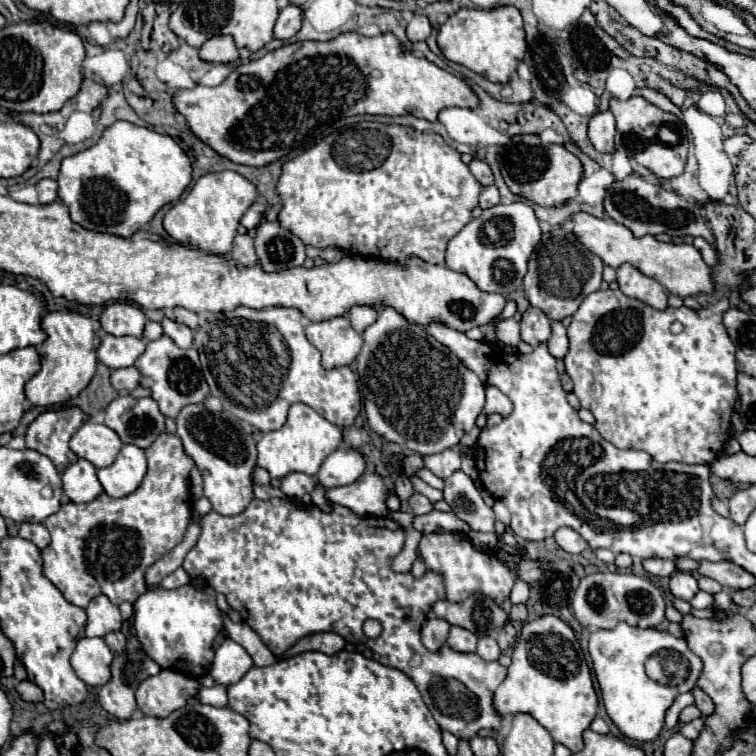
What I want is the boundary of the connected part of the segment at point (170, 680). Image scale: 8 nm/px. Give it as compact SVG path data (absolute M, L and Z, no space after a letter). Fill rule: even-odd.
M163 669L159 675L147 677L135 697L137 705L145 715L151 717L167 717L169 713L185 707L191 699L197 697L201 689L201 681L197 677Z

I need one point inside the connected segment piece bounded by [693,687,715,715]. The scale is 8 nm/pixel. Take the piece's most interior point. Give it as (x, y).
(704, 704)

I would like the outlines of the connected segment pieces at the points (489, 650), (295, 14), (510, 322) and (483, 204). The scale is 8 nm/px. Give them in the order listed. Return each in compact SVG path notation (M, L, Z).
M481 637L477 645L477 655L481 655L487 661L497 661L497 657L501 655L501 649L493 637Z
M287 5L285 9L281 9L281 13L277 17L275 37L277 39L291 39L301 29L301 23L303 23L303 11L297 5Z
M507 319L507 321L501 321L497 325L497 339L509 347L519 347L521 343L521 335L519 335L519 323L515 319Z
M489 185L489 187L483 189L483 193L481 193L481 197L479 197L479 207L481 207L481 209L489 209L489 207L497 205L499 201L501 201L501 197L499 197L497 187L495 187L495 185Z

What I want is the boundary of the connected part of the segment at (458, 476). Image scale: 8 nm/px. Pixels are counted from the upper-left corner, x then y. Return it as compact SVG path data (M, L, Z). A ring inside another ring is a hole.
M455 471L449 479L445 479L443 493L451 511L473 531L493 533L493 509L485 505L469 475L465 475L463 471Z

